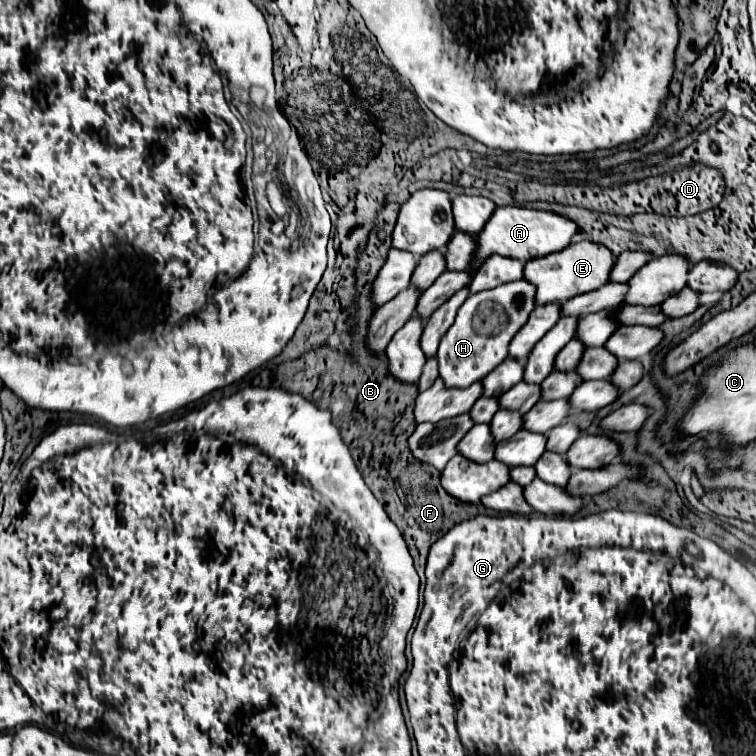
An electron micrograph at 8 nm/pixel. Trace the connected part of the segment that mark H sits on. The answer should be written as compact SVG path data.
M521 279L467 297L455 317L455 323L443 335L437 351L439 377L447 387L469 387L487 377L501 361L507 359L511 339L519 333L535 309L535 291L533 283Z

